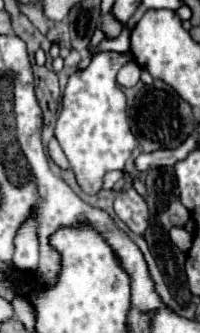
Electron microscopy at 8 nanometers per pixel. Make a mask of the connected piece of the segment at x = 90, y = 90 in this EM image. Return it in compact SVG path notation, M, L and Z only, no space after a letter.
M98 53L86 69L70 75L62 97L62 111L56 121L54 137L64 149L70 167L86 193L96 193L102 187L104 173L124 169L126 159L136 147L136 137L132 135L126 117L126 97L116 83L118 69L128 61L130 53Z

